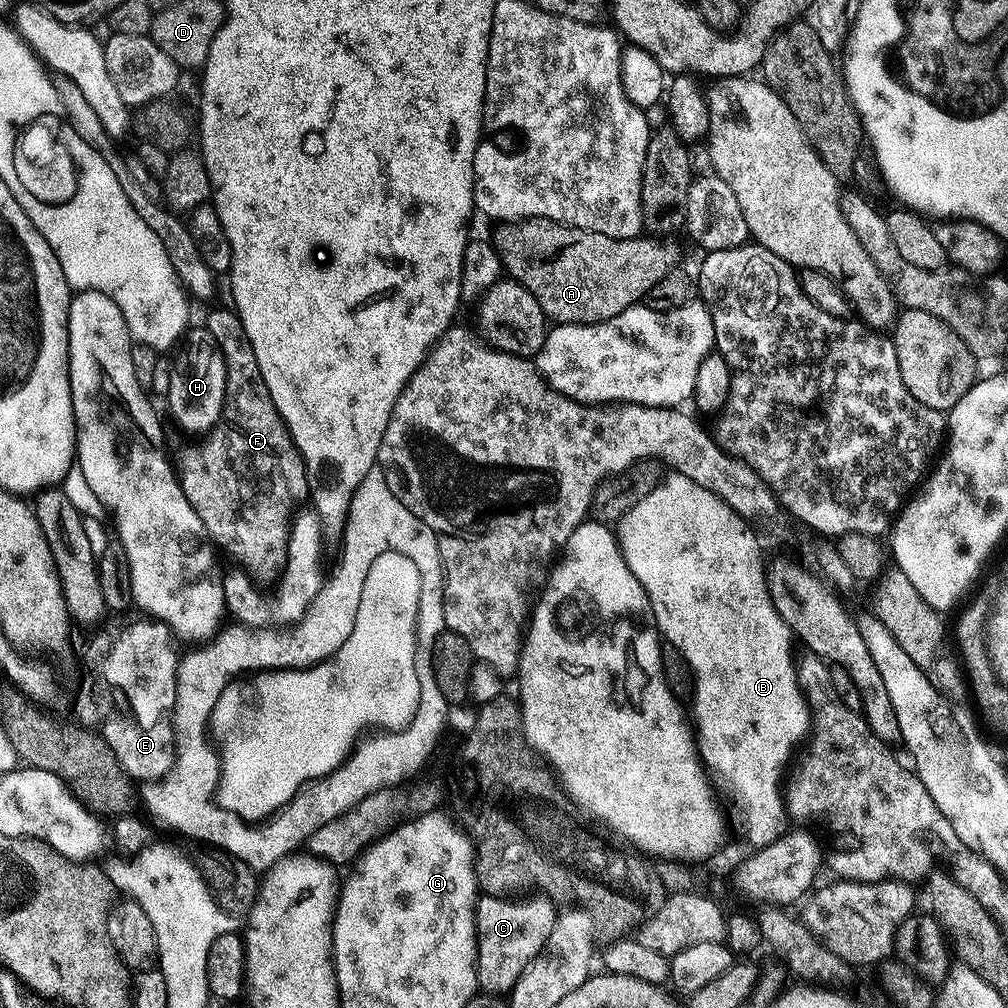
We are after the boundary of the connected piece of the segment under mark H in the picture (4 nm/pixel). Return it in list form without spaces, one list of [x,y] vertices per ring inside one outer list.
[[[204,326],[189,327],[179,348],[180,353],[171,357],[170,390],[166,397],[168,412],[182,431],[207,434],[219,422],[224,409],[224,391],[228,373],[224,365],[224,355],[221,354],[216,339]]]

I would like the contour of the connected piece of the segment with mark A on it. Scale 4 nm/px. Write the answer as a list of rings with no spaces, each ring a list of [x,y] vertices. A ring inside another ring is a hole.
[[[542,218],[504,222],[497,228],[500,229],[494,235],[494,243],[503,271],[530,290],[530,294],[538,298],[538,306],[542,306],[545,317],[556,324],[597,324],[606,318],[614,318],[614,314],[622,314],[622,310],[641,303],[651,288],[680,264],[679,246],[672,238],[655,234],[615,240],[606,234],[571,228],[568,224]]]

